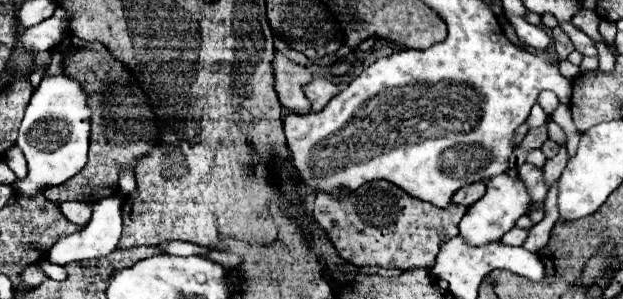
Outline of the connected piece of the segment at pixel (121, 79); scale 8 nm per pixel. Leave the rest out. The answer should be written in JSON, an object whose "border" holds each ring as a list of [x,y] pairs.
{"border":[[[69,32],[57,46],[51,48],[51,64],[45,68],[43,76],[57,74],[77,78],[89,98],[89,106],[93,106],[89,162],[85,164],[85,170],[77,174],[77,178],[69,178],[69,182],[45,190],[43,196],[51,202],[81,200],[93,204],[115,194],[123,170],[135,170],[137,162],[153,150],[159,138],[159,120],[153,114],[147,94],[137,90],[139,82],[135,80],[133,72],[101,42],[85,42]]]}

